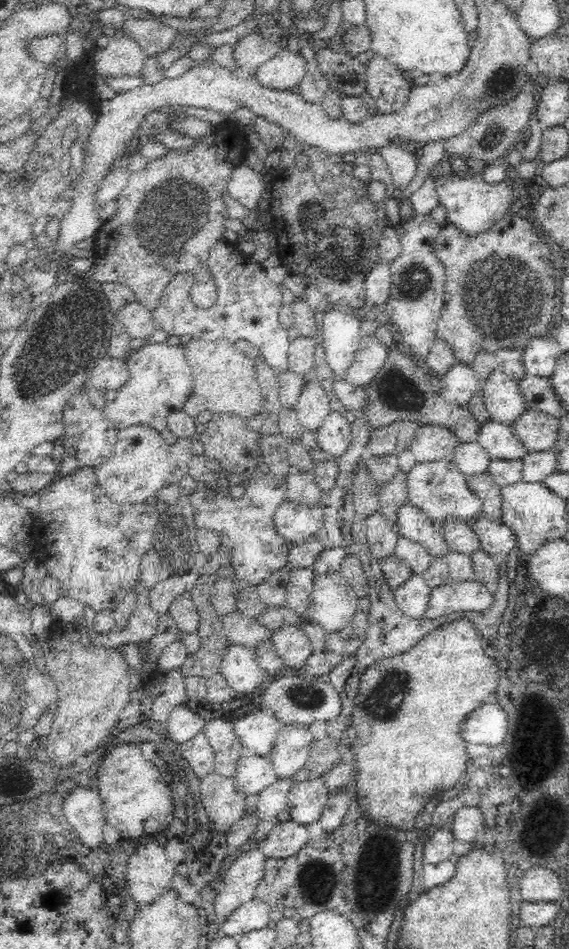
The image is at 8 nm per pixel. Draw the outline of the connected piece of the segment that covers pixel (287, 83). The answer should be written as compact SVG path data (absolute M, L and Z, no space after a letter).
M283 48L282 52L262 64L254 76L262 86L288 91L306 76L306 63L301 54Z

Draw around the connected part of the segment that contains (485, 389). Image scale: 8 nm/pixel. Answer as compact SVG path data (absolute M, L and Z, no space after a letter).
M500 368L491 373L482 384L482 400L492 420L511 425L528 409L519 390L519 382L507 376Z

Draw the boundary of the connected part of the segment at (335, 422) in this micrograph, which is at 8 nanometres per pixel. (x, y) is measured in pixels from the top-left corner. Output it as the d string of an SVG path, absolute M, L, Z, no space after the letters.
M334 407L314 433L317 448L321 448L330 458L338 458L349 447L351 425L341 408Z

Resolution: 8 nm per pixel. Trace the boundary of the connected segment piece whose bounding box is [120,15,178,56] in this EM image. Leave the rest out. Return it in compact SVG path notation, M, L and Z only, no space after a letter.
M126 16L120 30L130 35L147 56L156 56L172 48L177 32L161 20L140 19Z

